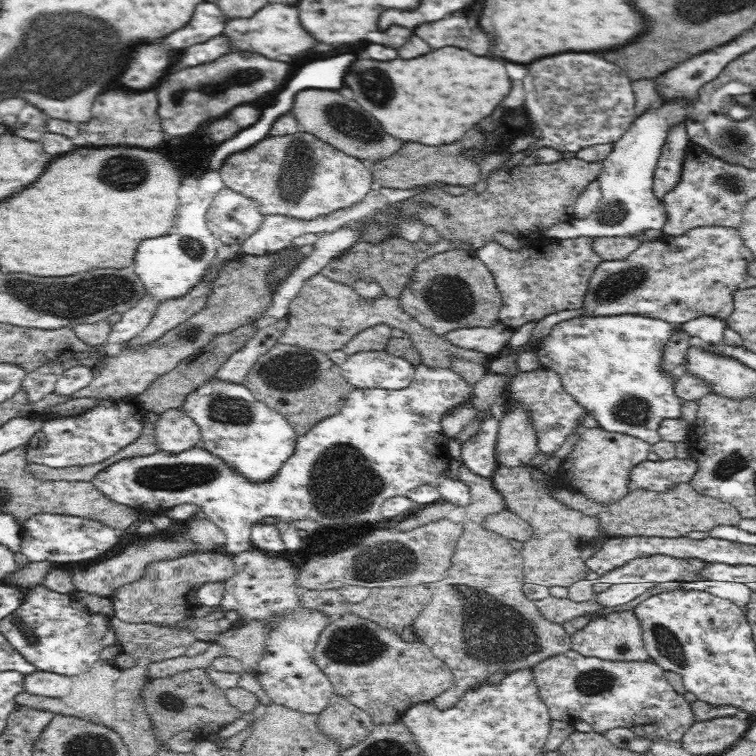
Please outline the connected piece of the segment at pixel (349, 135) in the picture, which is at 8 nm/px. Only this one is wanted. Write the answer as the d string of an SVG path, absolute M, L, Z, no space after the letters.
M300 90L294 98L292 114L298 120L298 124L319 140L327 142L333 148L339 149L347 156L358 157L360 161L369 165L369 162L380 162L396 154L404 141L396 140L382 132L380 124L372 120L368 114L362 112L362 108L347 95L335 90Z

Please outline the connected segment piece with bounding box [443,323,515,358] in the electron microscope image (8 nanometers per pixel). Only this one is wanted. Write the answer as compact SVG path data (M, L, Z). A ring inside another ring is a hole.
M497 323L492 324L488 328L457 328L456 330L445 334L443 338L460 348L468 351L480 352L493 358L501 354L502 348L507 346L508 341L512 338L512 335L514 334L514 331L515 329L513 328L506 328L504 324Z

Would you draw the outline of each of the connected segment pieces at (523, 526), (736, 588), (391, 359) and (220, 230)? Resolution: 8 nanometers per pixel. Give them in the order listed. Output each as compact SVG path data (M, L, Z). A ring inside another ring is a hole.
M506 508L502 512L487 515L484 518L483 527L492 530L507 539L527 541L533 533L533 528L519 514Z
M692 580L682 581L682 589L696 589L696 591L704 591L712 593L723 599L731 600L740 608L744 608L751 599L753 593L746 584L740 582L724 582L712 580Z
M374 349L372 351L362 351L347 355L347 359L338 366L341 376L356 389L381 388L386 391L399 391L406 388L415 377L416 369L408 360L388 354L384 349Z
M226 186L216 193L206 214L208 227L214 228L219 244L241 244L263 218L251 199Z

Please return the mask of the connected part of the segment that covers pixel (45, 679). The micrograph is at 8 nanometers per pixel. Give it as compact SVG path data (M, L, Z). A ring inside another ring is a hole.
M36 671L25 675L25 692L36 696L62 699L72 691L72 678L52 672Z

